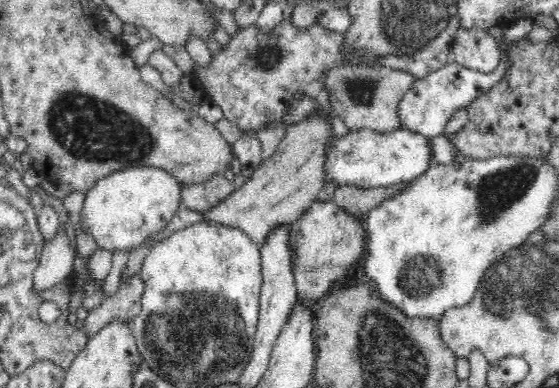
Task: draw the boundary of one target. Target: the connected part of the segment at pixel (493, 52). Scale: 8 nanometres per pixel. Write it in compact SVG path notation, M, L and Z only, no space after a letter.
M459 28L453 36L452 60L475 71L493 72L501 62L499 43L485 29Z

